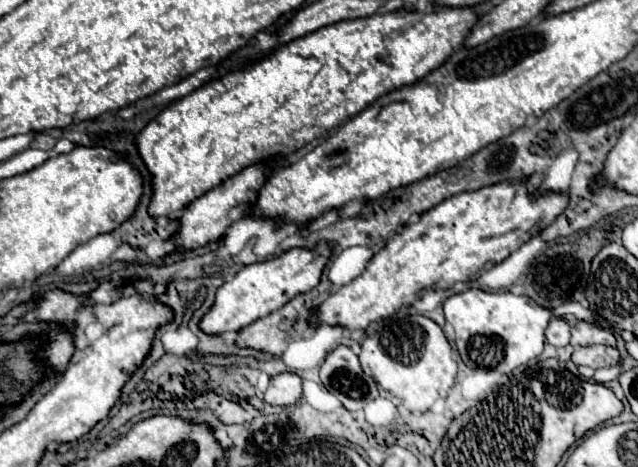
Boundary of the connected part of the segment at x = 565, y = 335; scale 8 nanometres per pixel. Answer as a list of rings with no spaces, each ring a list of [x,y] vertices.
[[[551,319],[545,329],[545,339],[555,347],[569,345],[569,325],[565,319]]]

